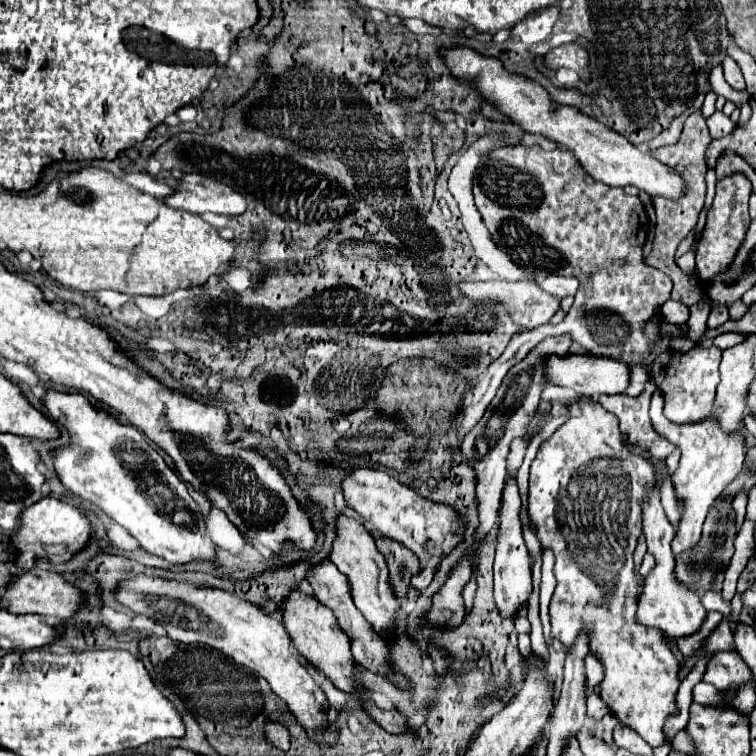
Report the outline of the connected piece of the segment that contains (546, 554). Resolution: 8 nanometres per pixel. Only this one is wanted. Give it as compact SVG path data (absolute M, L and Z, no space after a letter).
M543 550L543 566L541 566L541 584L539 584L539 598L541 598L541 622L543 634L547 643L552 639L549 615L549 600L555 590L555 576L553 576L553 554L551 550Z

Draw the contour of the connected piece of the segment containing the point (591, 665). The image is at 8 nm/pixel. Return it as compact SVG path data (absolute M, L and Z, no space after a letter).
M589 654L585 658L585 674L586 687L588 690L593 691L594 687L601 682L604 676L604 670L601 670L601 664L597 662L597 658L593 654Z

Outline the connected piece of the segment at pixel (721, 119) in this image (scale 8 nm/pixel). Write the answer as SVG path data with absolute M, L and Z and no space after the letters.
M715 112L707 118L707 127L713 138L723 138L723 136L729 136L733 134L733 130L737 128L737 124L733 124L723 112Z

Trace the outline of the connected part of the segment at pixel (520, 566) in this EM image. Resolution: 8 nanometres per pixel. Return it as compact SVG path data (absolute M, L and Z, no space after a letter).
M507 478L501 508L499 508L499 534L497 534L497 554L495 554L495 602L505 618L513 618L519 612L519 606L531 596L531 570L527 546L521 532L521 496L515 478Z

